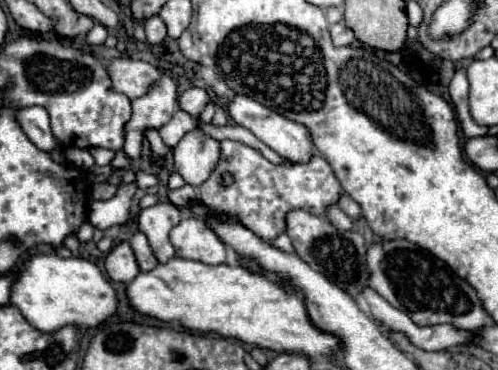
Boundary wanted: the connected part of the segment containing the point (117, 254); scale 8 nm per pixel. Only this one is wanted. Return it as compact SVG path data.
M125 242L115 244L105 260L105 270L107 270L107 276L111 280L129 284L139 274L139 264L135 260L131 246Z

